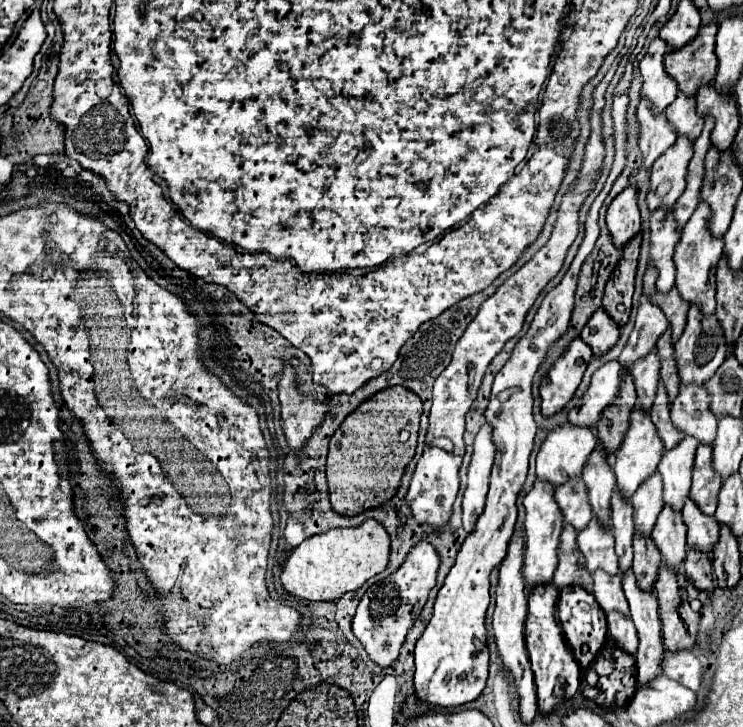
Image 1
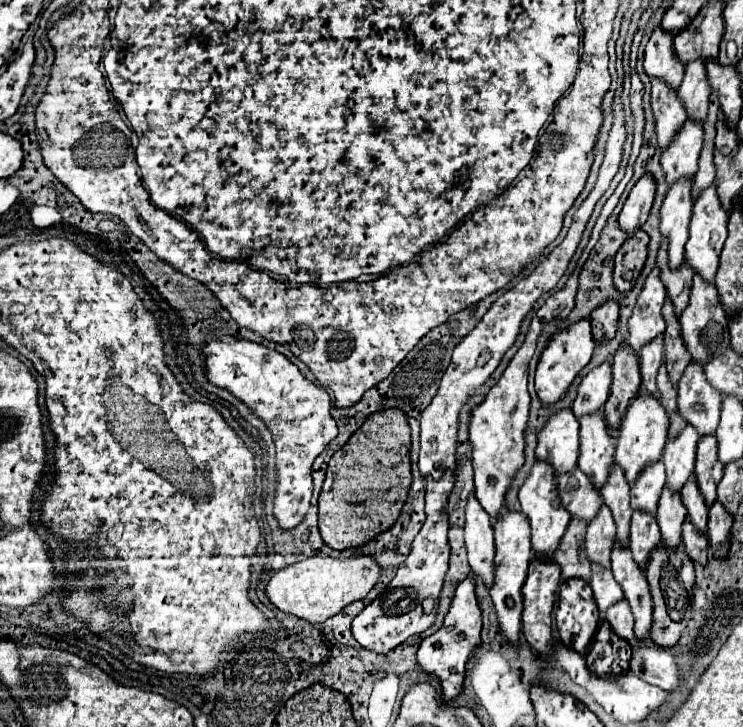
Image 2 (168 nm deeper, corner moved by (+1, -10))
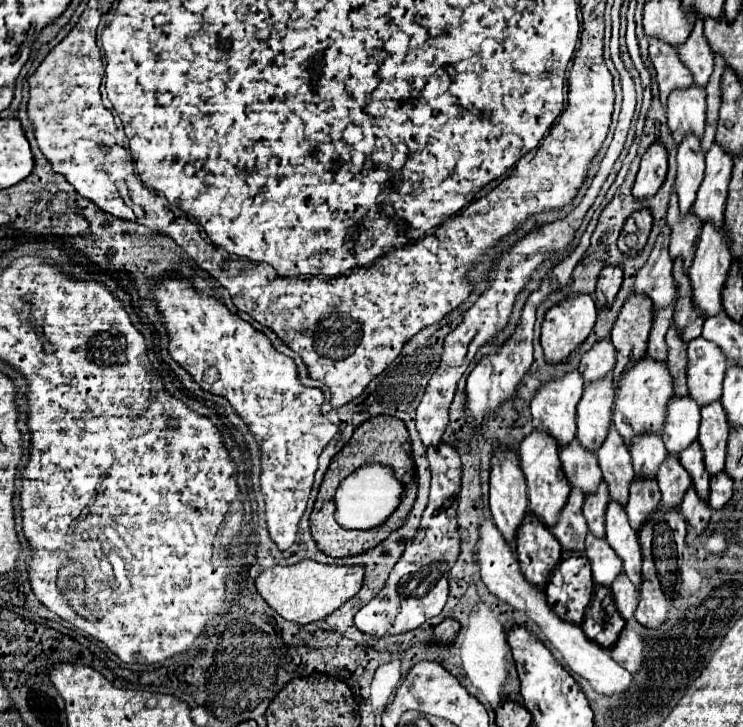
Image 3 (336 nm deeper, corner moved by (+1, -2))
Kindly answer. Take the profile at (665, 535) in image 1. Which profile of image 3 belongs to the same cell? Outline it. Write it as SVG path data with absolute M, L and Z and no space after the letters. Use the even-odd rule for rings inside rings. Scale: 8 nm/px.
M668 454L666 462L662 462L662 466L658 468L656 480L662 492L664 508L676 508L682 502L682 496L690 486L690 474L672 454Z

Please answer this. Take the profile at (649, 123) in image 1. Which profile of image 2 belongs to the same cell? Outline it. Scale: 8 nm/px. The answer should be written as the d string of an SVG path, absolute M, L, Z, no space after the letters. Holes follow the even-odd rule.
M652 80L652 114L656 120L656 136L660 150L666 150L682 124L686 122L686 112L682 102L678 100L678 94L664 86L660 80Z

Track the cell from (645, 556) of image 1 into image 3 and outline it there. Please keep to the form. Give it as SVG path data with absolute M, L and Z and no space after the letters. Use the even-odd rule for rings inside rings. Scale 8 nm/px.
M634 478L634 482L630 484L630 498L626 504L630 526L634 530L640 530L640 526L656 510L656 506L658 506L658 482L638 482L638 478Z

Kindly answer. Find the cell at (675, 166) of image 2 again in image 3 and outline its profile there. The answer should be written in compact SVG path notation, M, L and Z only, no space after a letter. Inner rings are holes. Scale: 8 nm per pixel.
M688 86L686 90L674 90L666 102L668 126L676 144L680 144L686 132L694 132L702 138L704 118L706 118L706 92L698 86Z

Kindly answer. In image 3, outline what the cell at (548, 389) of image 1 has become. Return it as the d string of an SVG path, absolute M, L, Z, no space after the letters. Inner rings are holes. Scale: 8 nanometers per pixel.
M574 294L560 304L552 306L542 322L542 348L548 362L562 362L574 352L592 332L592 326L596 322L596 304L594 298L588 294Z

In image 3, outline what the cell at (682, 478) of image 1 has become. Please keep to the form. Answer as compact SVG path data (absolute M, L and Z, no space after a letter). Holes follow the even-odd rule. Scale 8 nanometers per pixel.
M674 394L666 408L666 426L662 428L662 438L664 438L666 450L670 454L680 454L684 448L688 448L698 438L698 426L700 426L700 406L688 394L682 398L678 398Z

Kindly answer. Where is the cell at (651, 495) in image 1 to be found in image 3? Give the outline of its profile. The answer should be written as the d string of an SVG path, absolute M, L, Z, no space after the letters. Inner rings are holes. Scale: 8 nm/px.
M642 434L642 438L634 438L634 446L630 446L634 472L644 478L656 476L658 466L666 458L666 448L660 434Z

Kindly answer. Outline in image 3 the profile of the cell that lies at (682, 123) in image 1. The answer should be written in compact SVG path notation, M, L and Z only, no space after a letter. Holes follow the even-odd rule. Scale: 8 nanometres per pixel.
M696 22L686 44L682 44L678 48L678 56L692 70L694 84L706 86L708 78L712 74L712 68L714 68L714 52L710 50L710 44L706 42L702 22Z

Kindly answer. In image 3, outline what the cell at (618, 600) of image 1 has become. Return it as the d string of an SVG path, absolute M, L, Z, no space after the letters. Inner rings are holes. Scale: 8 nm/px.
M594 534L586 536L586 556L592 564L594 582L600 586L610 586L614 578L622 572L622 560L604 538L594 538Z

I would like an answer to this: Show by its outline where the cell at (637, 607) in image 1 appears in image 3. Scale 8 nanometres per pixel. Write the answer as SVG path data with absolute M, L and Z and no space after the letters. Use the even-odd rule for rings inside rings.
M612 498L606 508L606 540L614 548L614 552L624 562L624 572L628 578L640 586L640 566L642 566L642 552L638 544L638 534L632 530L630 522L626 522L624 506L618 506Z

